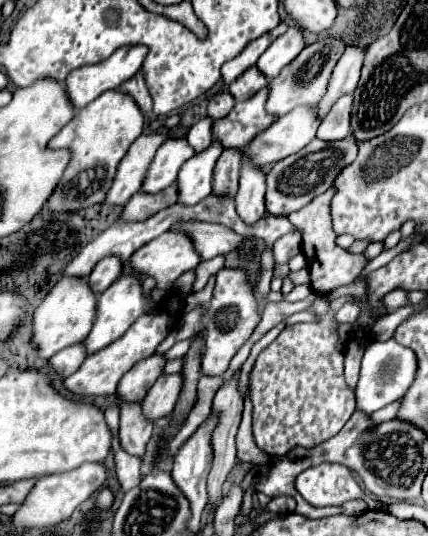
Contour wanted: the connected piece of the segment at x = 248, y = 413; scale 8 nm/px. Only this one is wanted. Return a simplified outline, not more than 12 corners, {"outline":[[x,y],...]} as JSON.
{"outline":[[244,401],[236,433],[236,457],[257,467],[270,456],[252,439],[252,403]]}

